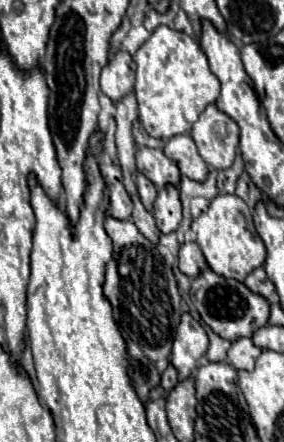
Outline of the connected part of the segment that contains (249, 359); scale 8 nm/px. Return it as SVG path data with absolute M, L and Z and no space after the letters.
M239 338L231 344L229 350L229 362L237 370L251 370L253 368L253 358L257 358L263 350L253 344L251 338Z

